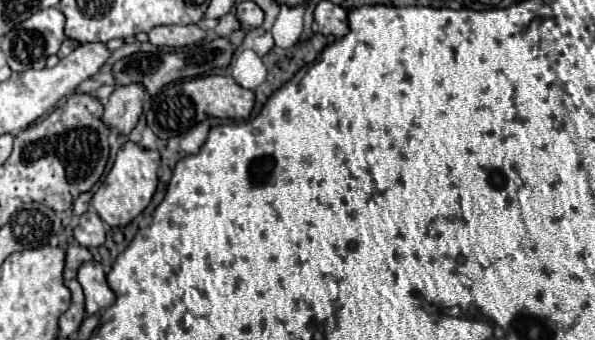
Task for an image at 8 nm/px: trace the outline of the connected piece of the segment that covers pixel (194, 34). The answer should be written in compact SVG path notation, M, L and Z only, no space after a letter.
M170 25L170 27L154 27L150 33L150 43L158 47L184 47L194 45L206 37L198 25Z

